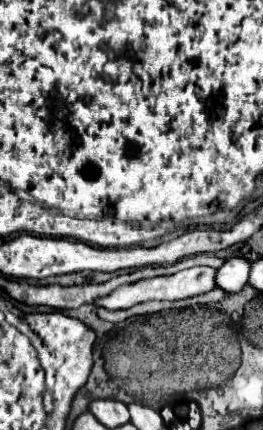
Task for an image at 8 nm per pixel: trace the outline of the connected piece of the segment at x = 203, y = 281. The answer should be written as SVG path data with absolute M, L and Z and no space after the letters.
M193 267L193 269L185 269L185 271L179 271L175 275L167 275L167 277L141 279L137 283L117 287L111 295L105 295L105 297L99 297L97 301L93 301L93 305L109 309L109 311L117 311L117 309L129 309L129 307L133 307L137 303L145 303L145 301L153 301L153 299L157 299L157 301L163 301L163 299L167 299L167 301L187 299L187 297L211 291L215 287L213 275L215 275L215 269L211 269L211 267Z

